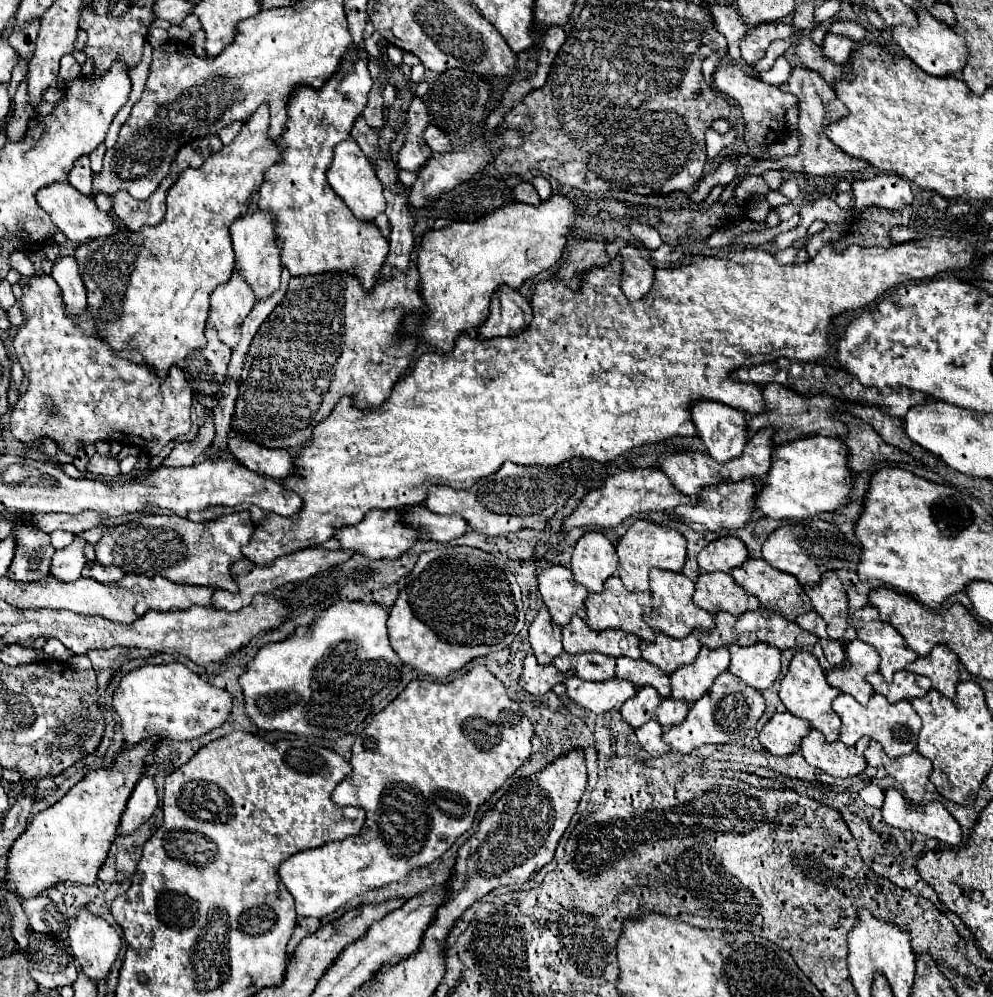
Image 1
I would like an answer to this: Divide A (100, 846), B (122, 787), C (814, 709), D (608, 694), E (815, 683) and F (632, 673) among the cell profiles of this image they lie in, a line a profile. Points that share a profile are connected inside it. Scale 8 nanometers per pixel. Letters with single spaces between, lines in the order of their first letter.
A B
C E
D
F

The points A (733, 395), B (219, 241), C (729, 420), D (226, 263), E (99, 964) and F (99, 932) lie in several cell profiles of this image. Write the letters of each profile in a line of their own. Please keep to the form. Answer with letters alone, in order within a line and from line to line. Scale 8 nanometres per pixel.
A
B D
C
E F

